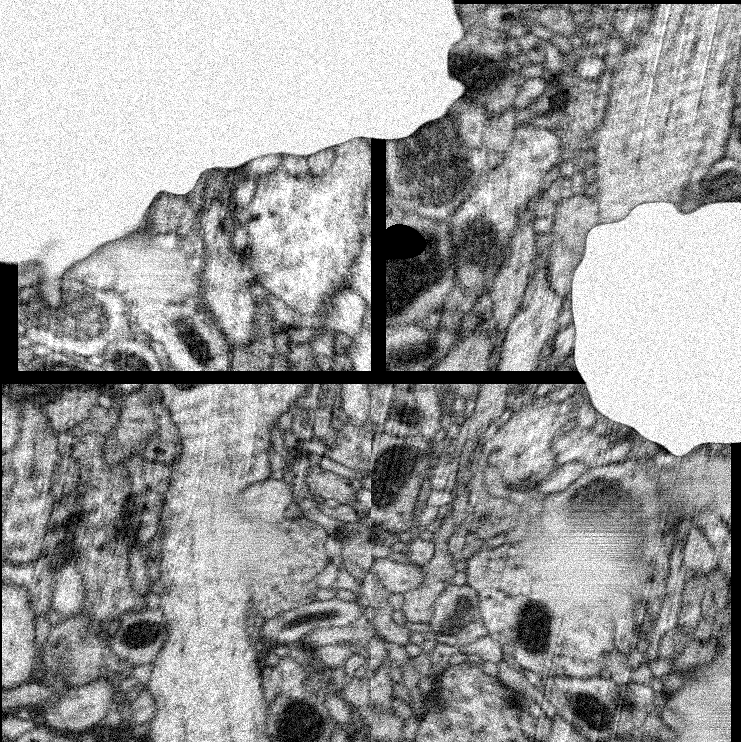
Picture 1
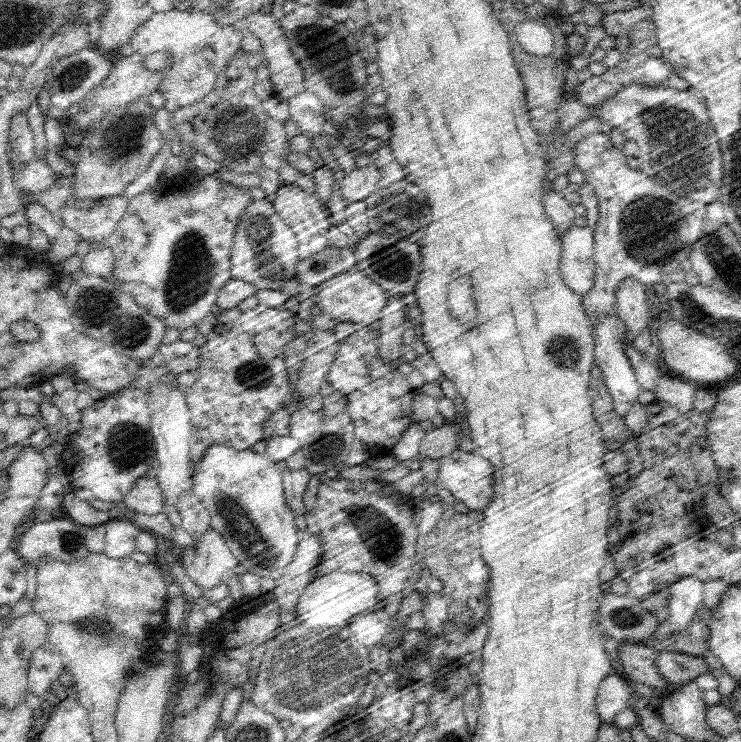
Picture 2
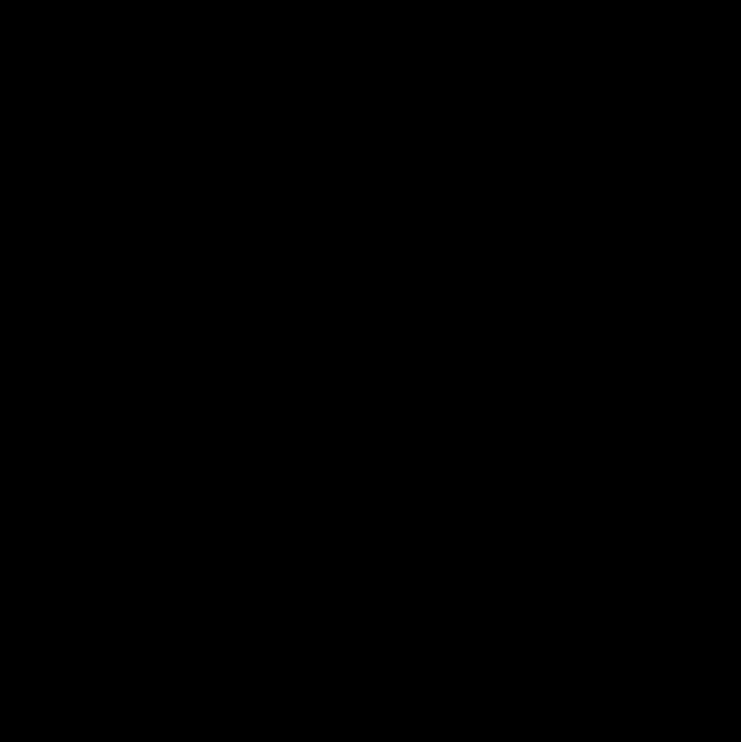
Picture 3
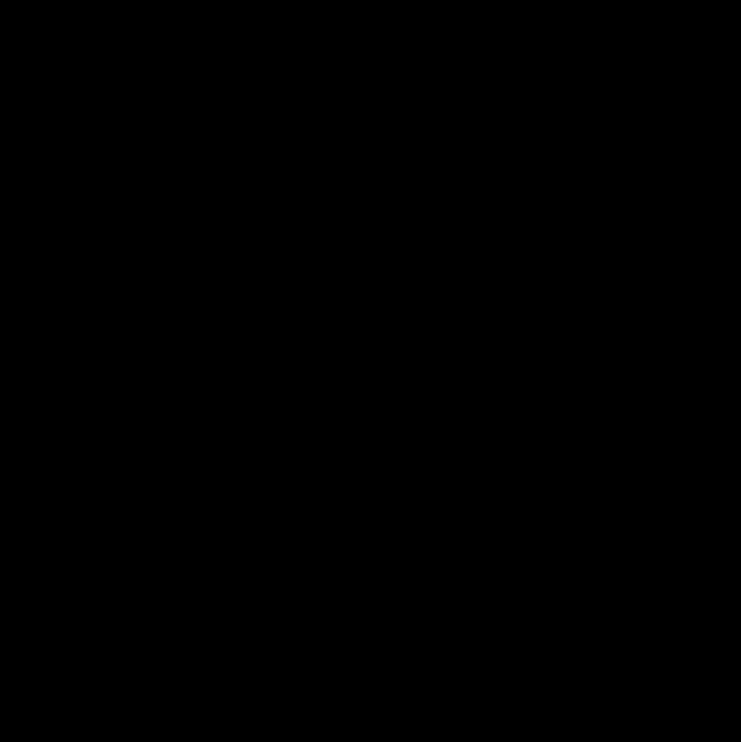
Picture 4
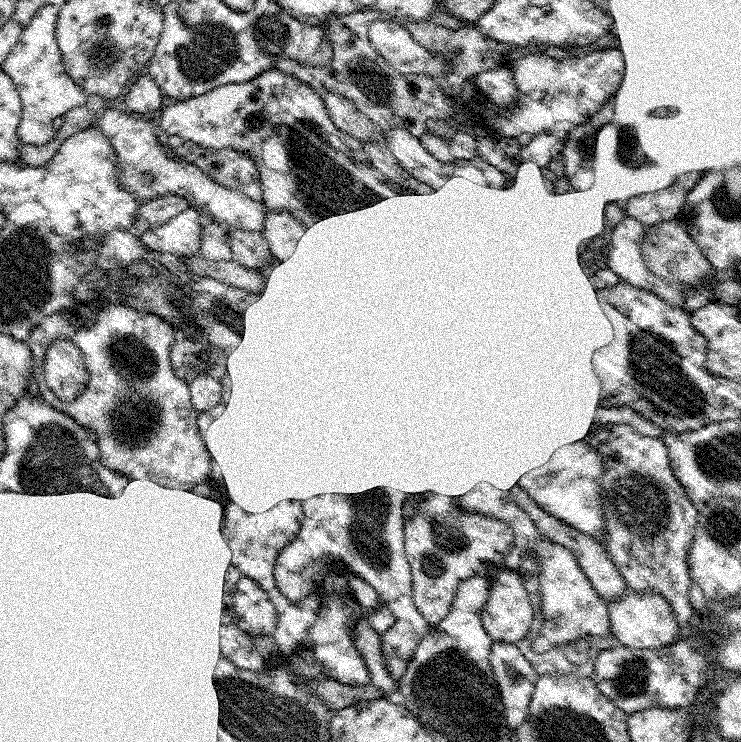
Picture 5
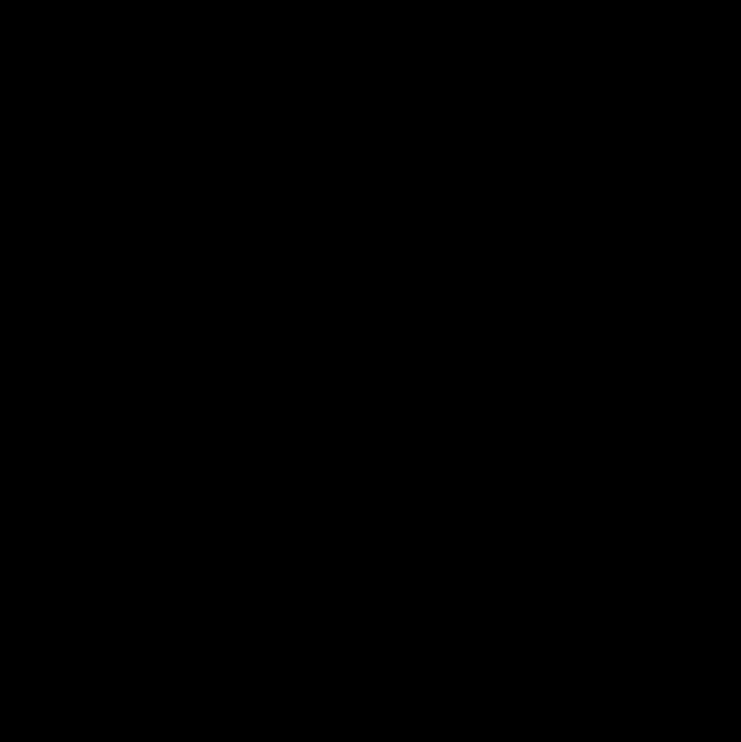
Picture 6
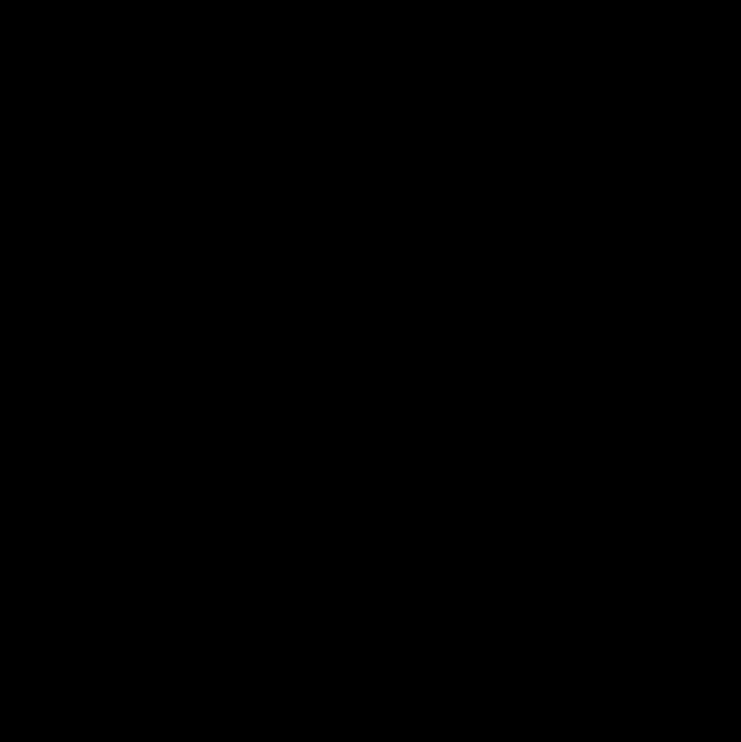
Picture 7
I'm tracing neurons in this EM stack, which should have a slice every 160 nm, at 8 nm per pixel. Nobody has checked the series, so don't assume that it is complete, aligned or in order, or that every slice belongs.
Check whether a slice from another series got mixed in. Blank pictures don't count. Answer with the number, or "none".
5

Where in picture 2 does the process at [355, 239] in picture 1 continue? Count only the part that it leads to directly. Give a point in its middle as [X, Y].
[107, 617]

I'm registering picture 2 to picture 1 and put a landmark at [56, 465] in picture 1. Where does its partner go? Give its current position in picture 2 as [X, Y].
[711, 473]

